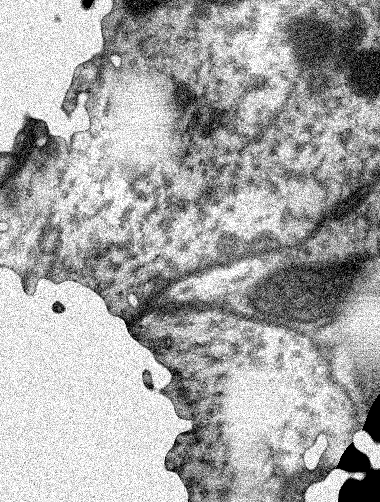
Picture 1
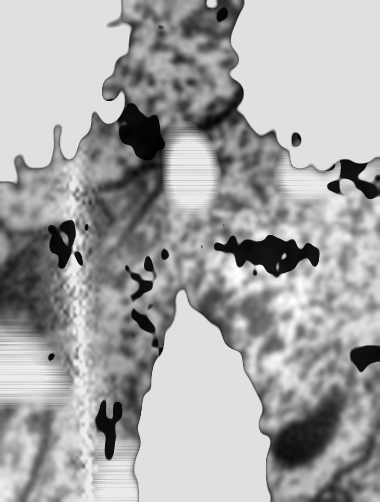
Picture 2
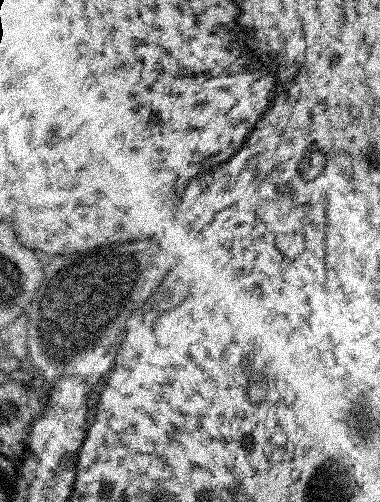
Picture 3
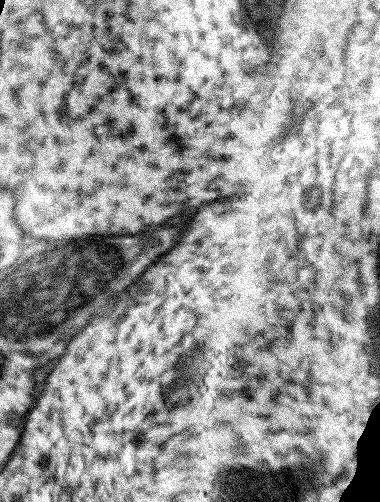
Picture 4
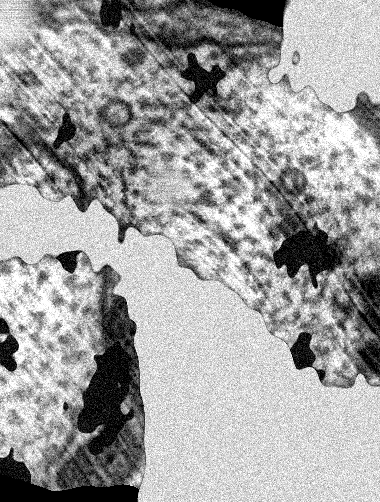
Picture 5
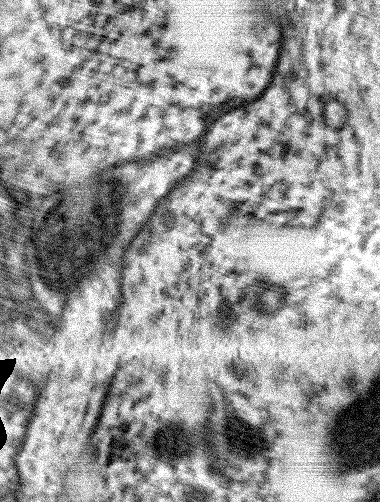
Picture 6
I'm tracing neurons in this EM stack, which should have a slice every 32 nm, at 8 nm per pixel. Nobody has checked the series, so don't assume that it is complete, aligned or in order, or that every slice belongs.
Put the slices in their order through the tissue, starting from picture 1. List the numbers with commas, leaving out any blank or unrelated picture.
1, 6, 5, 3, 4, 2

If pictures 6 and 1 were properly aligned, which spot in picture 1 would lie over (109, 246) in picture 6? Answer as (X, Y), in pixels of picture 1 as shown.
(295, 263)

